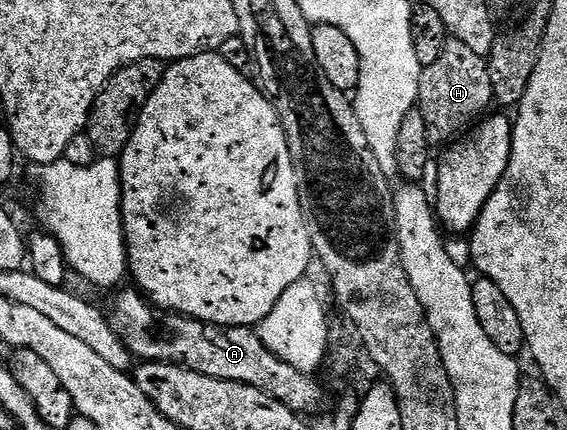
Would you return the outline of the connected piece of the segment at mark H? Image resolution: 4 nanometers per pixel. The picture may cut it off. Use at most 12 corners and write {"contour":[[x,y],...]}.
{"contour":[[447,37],[416,108],[431,143],[453,143],[491,109],[487,59]]}

